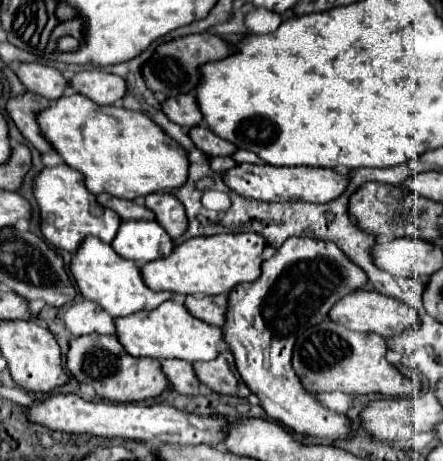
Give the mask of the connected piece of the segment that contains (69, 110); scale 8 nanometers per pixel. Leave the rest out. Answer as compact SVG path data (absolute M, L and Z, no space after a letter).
M70 93L44 109L38 123L66 165L84 173L86 187L96 195L110 193L134 201L150 193L178 189L188 179L188 151L140 111L98 105L84 95Z

